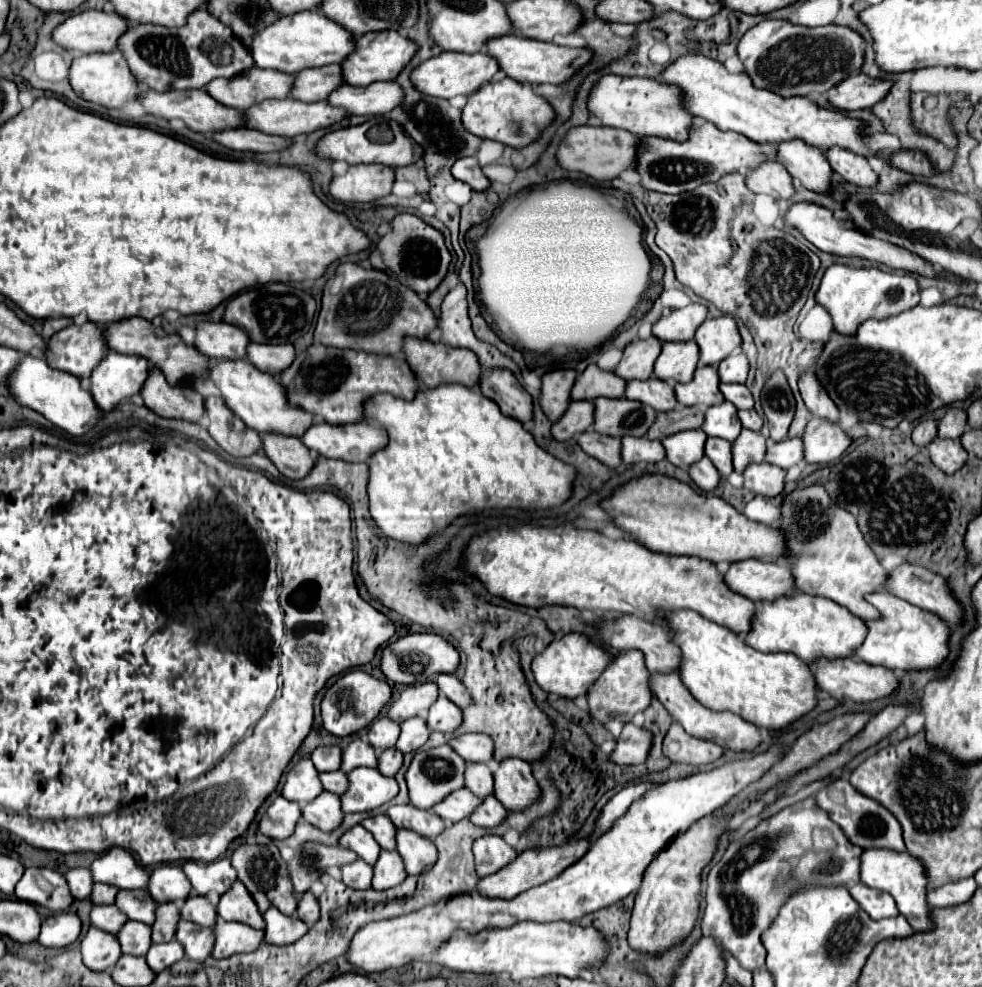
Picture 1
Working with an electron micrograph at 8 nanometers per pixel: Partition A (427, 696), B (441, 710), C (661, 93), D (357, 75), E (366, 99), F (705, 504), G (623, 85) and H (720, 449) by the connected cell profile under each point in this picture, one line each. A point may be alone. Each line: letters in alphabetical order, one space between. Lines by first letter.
A
B
C G
D
E
F
H

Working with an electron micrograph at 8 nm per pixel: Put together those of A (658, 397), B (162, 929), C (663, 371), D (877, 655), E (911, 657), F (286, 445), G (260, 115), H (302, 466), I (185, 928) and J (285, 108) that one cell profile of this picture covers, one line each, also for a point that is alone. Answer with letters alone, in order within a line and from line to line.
A
B
C
D E
F H
G J
I

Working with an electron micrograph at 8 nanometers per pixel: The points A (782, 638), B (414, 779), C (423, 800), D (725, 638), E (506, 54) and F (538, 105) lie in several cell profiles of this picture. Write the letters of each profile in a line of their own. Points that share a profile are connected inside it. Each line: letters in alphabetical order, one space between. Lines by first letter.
A
B C
D
E
F

